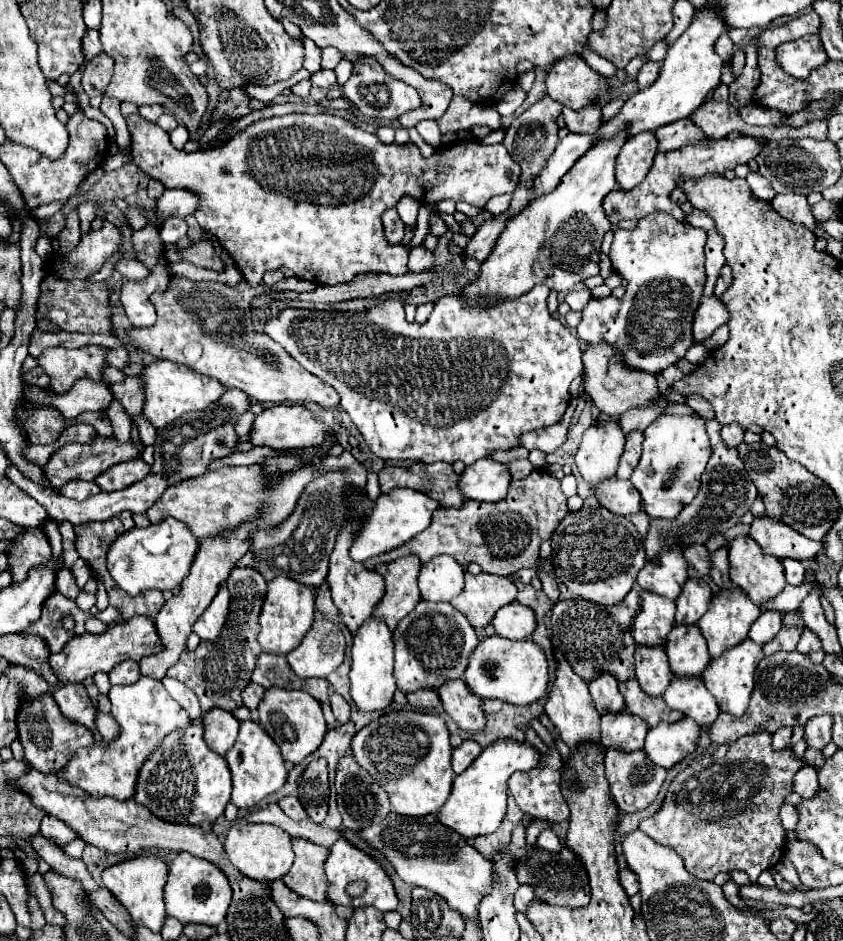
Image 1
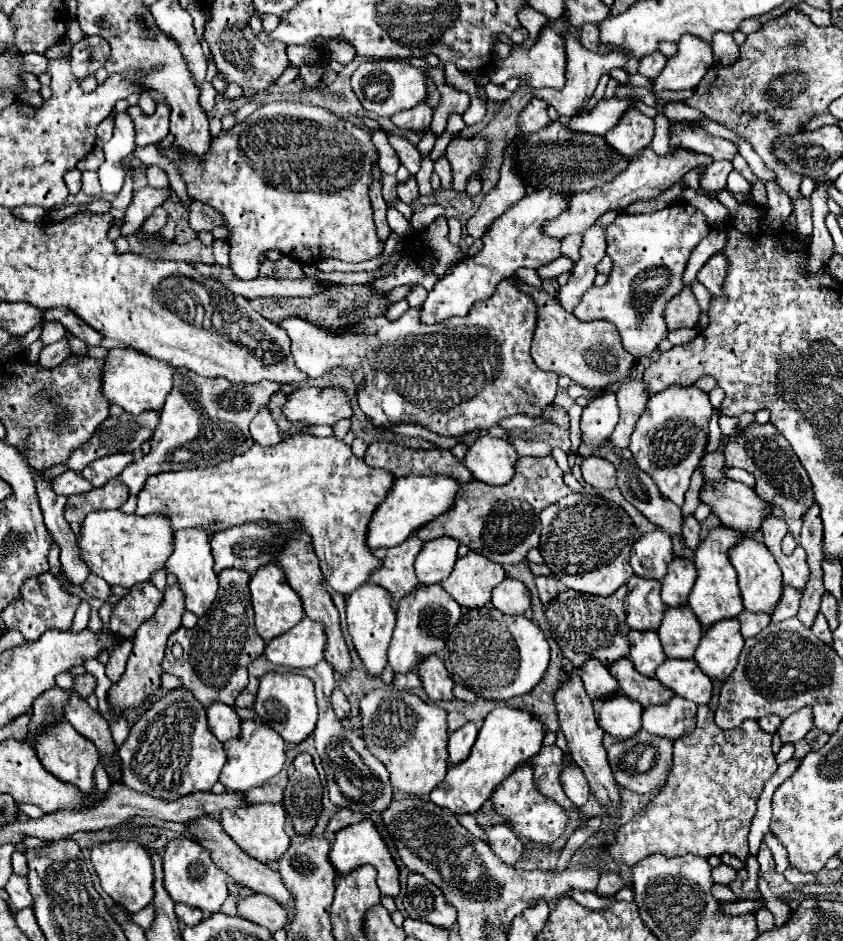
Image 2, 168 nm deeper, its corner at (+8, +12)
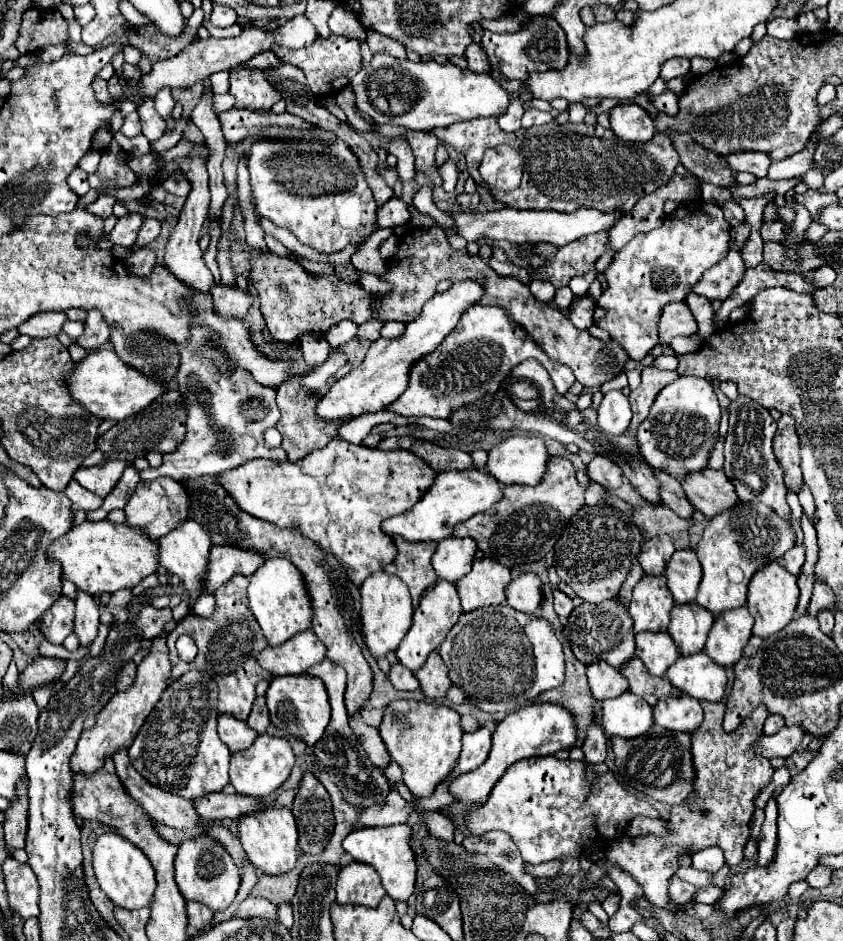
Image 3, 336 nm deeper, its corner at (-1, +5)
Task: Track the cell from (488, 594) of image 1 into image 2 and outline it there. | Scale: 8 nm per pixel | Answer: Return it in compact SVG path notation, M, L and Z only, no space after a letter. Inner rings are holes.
M468 551L466 557L460 557L456 561L454 571L450 573L450 577L442 585L458 601L458 605L462 605L462 607L484 607L490 601L492 589L504 579L506 579L506 571L500 563L488 561L484 555L480 555L476 551Z

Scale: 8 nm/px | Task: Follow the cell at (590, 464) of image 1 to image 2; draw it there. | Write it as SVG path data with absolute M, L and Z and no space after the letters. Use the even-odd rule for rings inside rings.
M608 389L598 393L594 399L590 399L590 403L584 407L580 419L582 439L592 447L598 447L612 435L616 423L618 423L616 395L614 391Z

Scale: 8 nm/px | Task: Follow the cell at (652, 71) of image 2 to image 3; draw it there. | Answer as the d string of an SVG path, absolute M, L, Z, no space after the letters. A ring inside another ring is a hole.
M673 58L667 60L661 68L661 78L663 80L671 80L671 78L679 78L685 76L689 72L689 58Z

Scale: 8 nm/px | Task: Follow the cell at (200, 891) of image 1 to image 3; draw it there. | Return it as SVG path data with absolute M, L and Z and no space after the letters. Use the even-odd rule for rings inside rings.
M201 834L197 838L191 838L179 844L179 852L175 858L175 882L185 900L201 902L213 912L221 912L233 902L241 876L231 856L225 852L225 848L215 840L211 840L209 836Z

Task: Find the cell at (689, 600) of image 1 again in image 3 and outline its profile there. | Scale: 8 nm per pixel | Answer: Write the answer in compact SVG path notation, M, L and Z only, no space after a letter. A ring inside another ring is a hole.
M679 550L673 554L667 564L665 578L677 604L687 604L695 600L701 576L701 564L693 550Z

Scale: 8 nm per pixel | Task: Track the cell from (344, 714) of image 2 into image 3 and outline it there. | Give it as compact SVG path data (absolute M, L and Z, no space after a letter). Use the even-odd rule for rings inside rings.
M353 714L349 716L349 726L353 728L353 732L357 734L357 740L361 742L361 746L367 750L369 754L369 760L379 768L383 770L383 766L389 762L389 754L387 754L387 748L379 736L379 730L367 726L361 718L361 714Z

